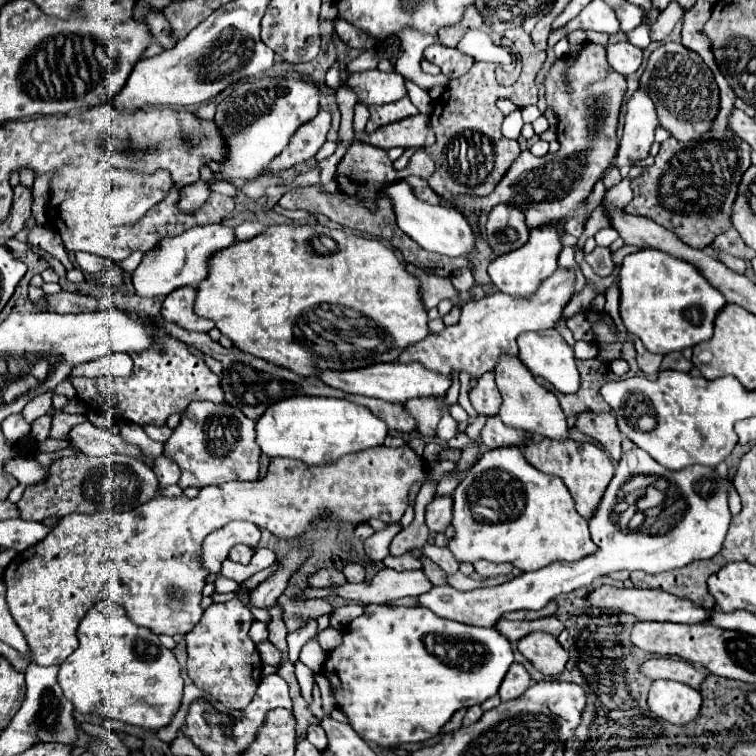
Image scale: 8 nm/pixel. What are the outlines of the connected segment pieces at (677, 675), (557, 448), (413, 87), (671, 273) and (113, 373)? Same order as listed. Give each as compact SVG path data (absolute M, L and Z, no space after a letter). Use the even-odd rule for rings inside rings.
M652 657L640 665L640 673L652 681L656 679L672 679L686 683L694 689L700 687L702 679L708 675L704 667L692 665L684 659L670 659L670 657Z
M540 439L540 441L528 441L528 445L524 445L524 457L538 471L558 475L560 479L564 479L568 491L572 493L572 497L576 501L578 513L584 519L594 517L594 513L596 513L596 509L604 497L604 491L606 491L610 479L614 477L614 465L600 447L596 447L592 443L572 441L572 439L566 439L566 441Z
M406 79L406 89L408 89L410 101L416 105L416 109L418 109L420 113L430 113L430 111L432 111L432 99L430 99L430 95L428 95L426 89L418 87L418 85L416 85L414 81L410 81L410 79Z
M658 249L630 253L620 269L620 317L628 335L640 337L650 353L682 351L712 337L714 317L726 305L716 291L690 263Z
M114 353L98 357L86 365L80 365L72 375L82 377L128 377L132 371L132 357L128 353Z

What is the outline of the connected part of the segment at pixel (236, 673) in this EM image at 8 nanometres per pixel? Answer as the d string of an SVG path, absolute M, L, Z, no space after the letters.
M234 597L232 601L210 605L204 611L200 623L190 633L186 633L188 677L198 689L202 689L210 699L214 699L208 701L208 705L222 717L222 731L228 737L232 735L234 727L230 711L250 705L262 679L262 659L256 651L256 645L248 637L252 623L254 617L250 609L238 597Z

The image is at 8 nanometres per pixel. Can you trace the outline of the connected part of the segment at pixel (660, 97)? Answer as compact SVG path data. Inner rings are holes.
M666 41L650 53L640 77L640 87L654 101L660 127L680 141L690 141L706 133L718 113L718 85L710 67L700 59L700 55L686 49L682 43Z

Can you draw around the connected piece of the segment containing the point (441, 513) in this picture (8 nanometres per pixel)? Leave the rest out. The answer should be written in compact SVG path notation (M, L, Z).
M434 497L426 507L426 527L432 533L446 531L452 515L452 497Z

